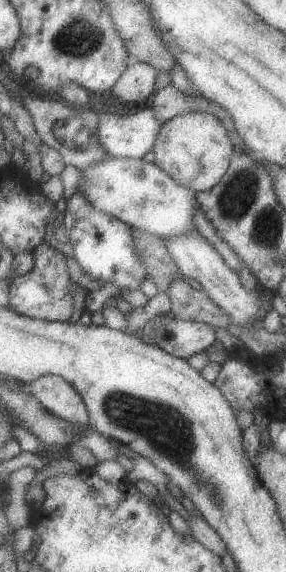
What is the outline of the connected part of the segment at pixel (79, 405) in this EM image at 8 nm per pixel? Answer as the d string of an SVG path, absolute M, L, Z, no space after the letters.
M60 375L37 378L31 384L31 392L51 414L79 426L92 426L83 396L72 383Z

